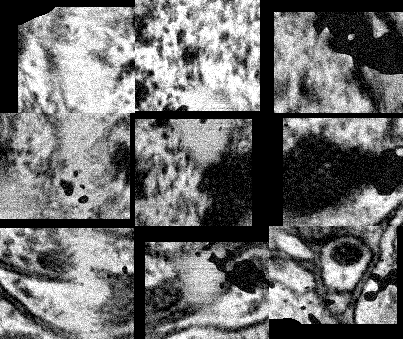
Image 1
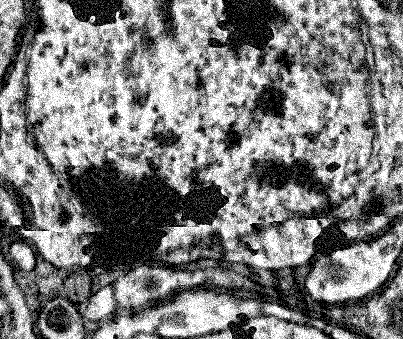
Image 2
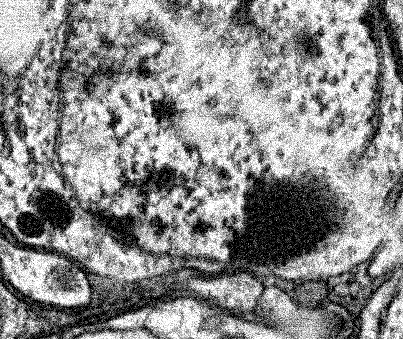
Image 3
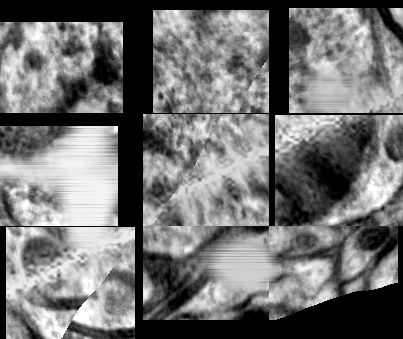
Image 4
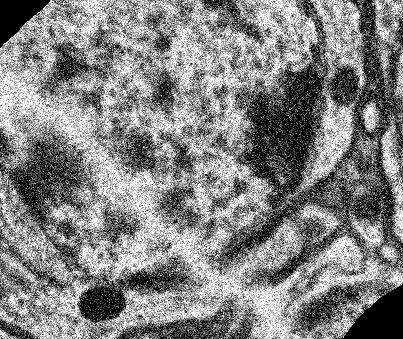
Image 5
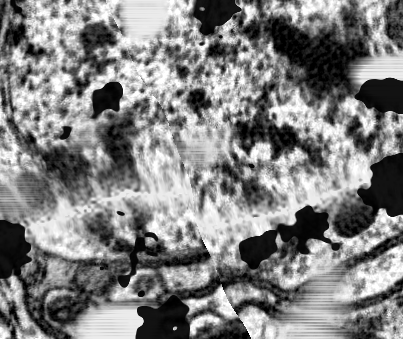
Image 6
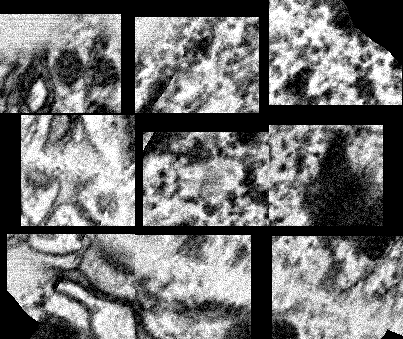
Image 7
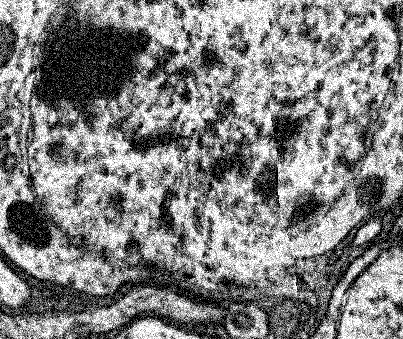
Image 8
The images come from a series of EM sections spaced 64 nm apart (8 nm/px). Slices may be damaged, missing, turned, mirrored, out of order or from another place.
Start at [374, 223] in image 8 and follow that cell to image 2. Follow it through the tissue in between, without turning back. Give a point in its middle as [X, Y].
[20, 255]

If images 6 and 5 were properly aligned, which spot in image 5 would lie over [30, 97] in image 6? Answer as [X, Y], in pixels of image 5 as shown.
[291, 14]

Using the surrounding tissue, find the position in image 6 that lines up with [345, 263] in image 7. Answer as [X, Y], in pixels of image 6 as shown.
[359, 118]

